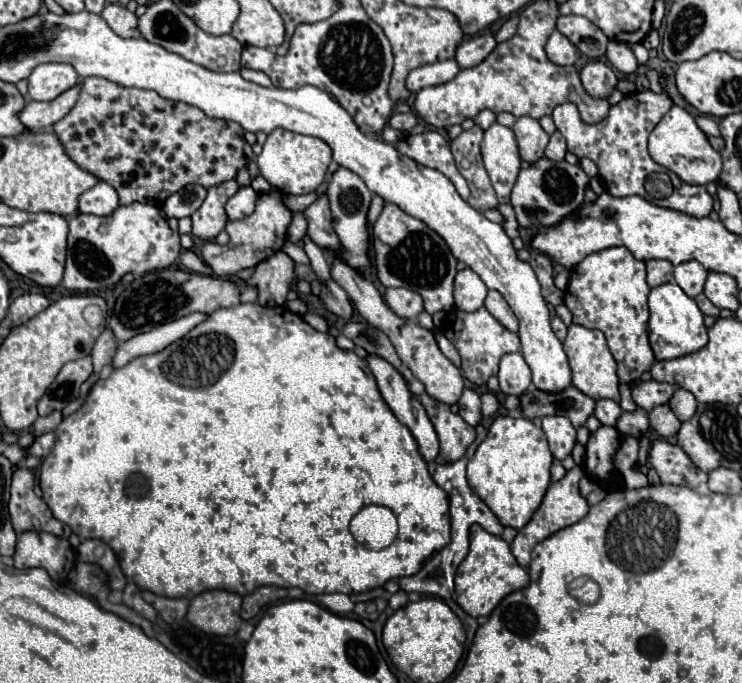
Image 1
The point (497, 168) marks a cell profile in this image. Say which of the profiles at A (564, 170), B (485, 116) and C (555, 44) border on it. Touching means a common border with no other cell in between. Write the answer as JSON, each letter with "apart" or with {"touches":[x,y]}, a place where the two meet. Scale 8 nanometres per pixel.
{"A":{"touches":[513,185]},"B":{"touches":[490,124]},"C":"apart"}

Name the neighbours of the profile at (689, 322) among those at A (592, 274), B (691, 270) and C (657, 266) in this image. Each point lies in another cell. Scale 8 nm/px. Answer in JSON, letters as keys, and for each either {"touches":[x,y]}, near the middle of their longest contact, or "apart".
{"A":{"touches":[647,325]},"B":{"touches":[683,290]},"C":{"touches":[662,284]}}

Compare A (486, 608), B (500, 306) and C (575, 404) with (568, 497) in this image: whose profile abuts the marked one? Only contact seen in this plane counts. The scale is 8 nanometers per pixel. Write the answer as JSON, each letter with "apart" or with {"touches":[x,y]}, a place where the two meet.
{"A":{"touches":[515,557]},"B":"apart","C":"apart"}

